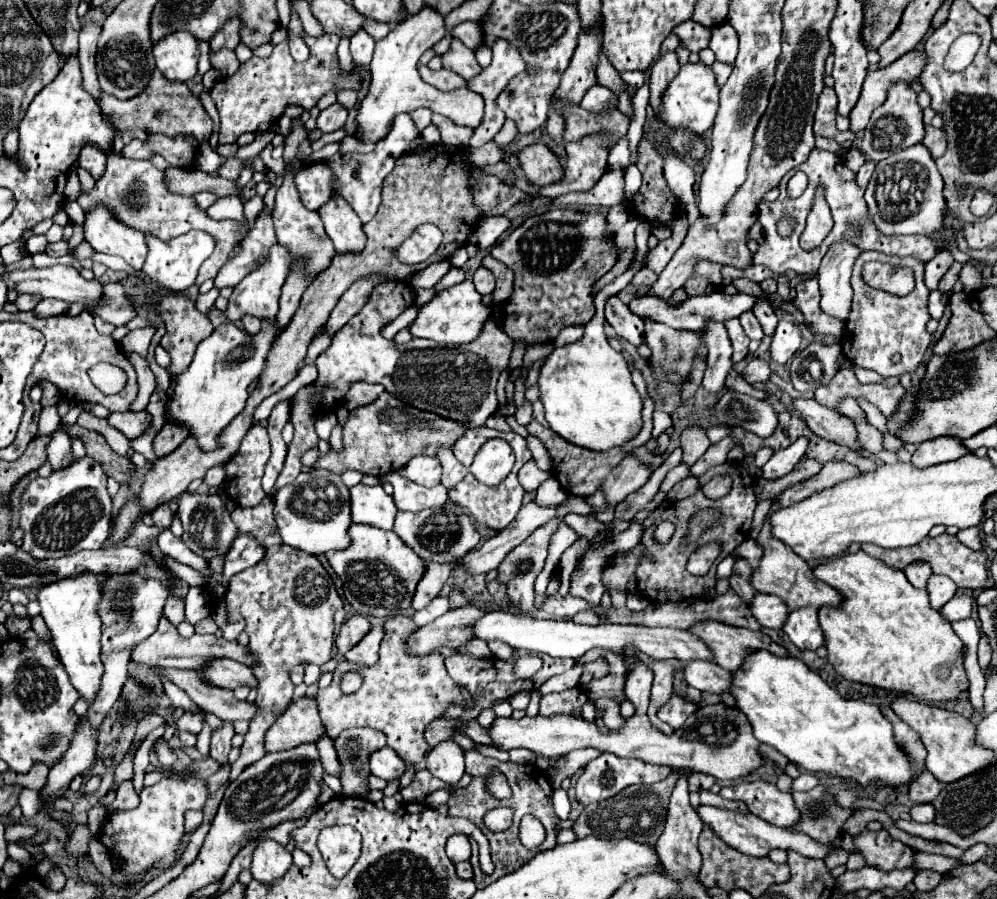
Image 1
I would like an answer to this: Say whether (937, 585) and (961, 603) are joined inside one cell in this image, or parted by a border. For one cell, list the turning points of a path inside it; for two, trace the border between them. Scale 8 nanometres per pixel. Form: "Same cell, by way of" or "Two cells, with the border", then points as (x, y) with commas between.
Two cells, with the border (938, 610), (940, 608), (943, 608), (944, 604), (946, 604), (948, 600), (951, 600), (959, 589)

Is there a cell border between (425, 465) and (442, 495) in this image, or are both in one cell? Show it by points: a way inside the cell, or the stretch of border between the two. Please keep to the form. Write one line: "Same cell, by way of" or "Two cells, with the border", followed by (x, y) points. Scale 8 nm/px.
Two cells, with the border (399, 471), (404, 478), (428, 488), (433, 488), (441, 483)

